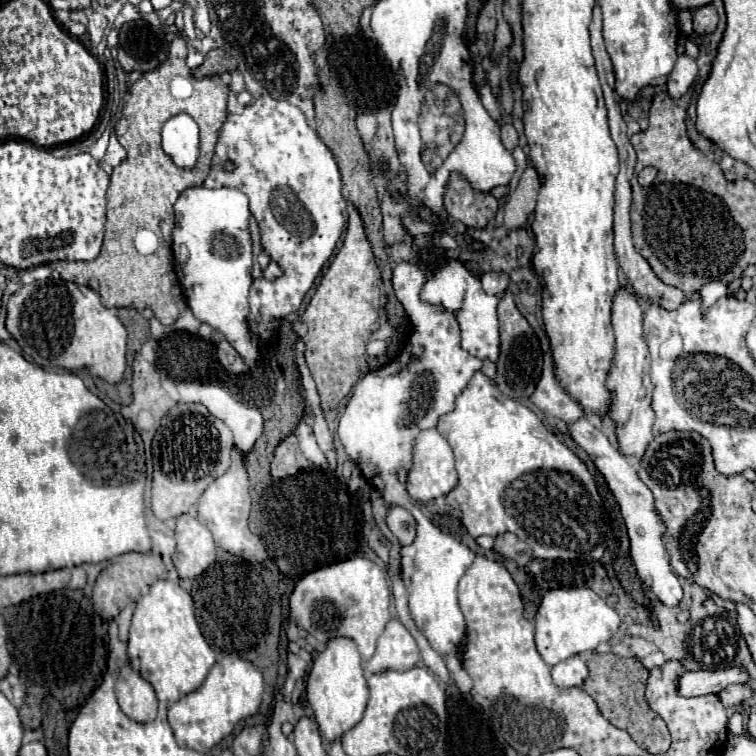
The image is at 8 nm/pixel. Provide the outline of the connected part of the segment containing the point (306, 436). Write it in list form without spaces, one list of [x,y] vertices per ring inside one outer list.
[[[305,418],[299,420],[299,424],[295,428],[295,434],[299,438],[299,446],[301,446],[301,452],[305,454],[305,458],[311,464],[315,464],[317,468],[327,468],[327,458],[319,450],[317,442],[315,442],[315,436],[313,436],[313,428],[311,428],[311,424]]]

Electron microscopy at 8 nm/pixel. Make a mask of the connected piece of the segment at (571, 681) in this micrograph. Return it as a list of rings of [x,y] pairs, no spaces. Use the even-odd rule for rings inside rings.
[[[571,656],[551,668],[553,682],[559,688],[571,688],[571,686],[583,686],[583,680],[587,678],[587,664],[581,656]]]

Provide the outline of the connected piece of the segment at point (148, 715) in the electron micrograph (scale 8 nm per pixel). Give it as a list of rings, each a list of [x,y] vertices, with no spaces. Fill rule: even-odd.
[[[129,662],[121,668],[115,684],[121,710],[135,722],[153,722],[157,716],[157,698],[153,686],[143,680]]]

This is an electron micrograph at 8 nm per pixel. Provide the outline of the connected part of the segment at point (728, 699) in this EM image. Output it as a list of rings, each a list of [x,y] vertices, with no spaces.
[[[737,684],[737,686],[727,686],[723,692],[719,692],[719,698],[721,698],[721,702],[729,708],[729,706],[733,706],[733,704],[741,704],[741,700],[749,698],[751,694],[753,694],[753,690],[749,690],[747,686]]]

